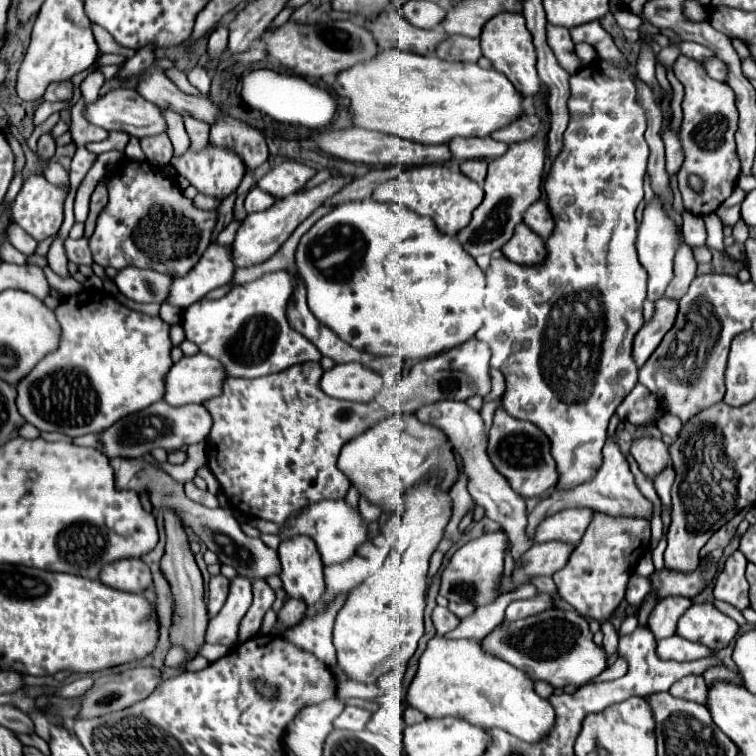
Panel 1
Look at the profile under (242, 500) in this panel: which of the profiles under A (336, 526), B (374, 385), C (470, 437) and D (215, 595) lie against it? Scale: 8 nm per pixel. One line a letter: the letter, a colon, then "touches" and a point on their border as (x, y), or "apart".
A: touches (311, 504)
B: touches (341, 398)
C: touches (440, 400)
D: apart

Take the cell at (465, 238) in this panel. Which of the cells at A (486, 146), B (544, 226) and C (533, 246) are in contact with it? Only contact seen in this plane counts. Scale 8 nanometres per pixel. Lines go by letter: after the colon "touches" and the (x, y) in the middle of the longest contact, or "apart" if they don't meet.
A: touches (500, 156)
B: touches (528, 207)
C: touches (511, 236)

